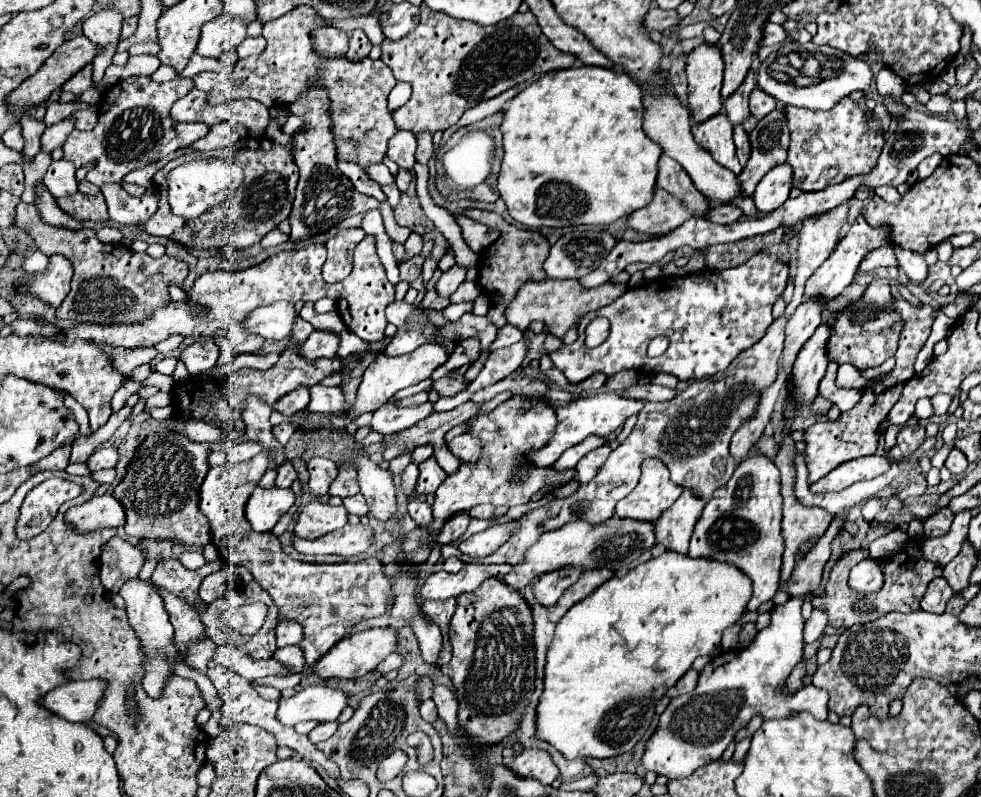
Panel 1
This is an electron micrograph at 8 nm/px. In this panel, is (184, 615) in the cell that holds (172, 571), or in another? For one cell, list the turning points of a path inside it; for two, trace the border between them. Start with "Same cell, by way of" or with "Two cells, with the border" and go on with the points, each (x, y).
Two cells, with the border (151, 581), (157, 586), (164, 588), (165, 591), (186, 600), (190, 606), (197, 609)

